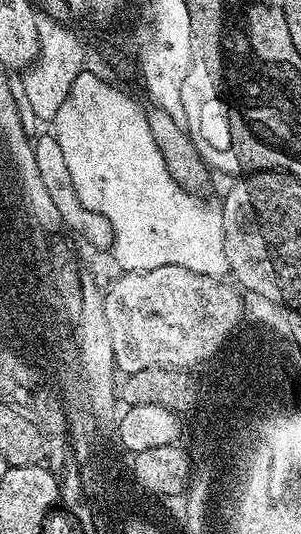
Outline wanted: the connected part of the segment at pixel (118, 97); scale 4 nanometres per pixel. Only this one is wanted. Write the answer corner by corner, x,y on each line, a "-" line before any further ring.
92,74
79,75
70,88
70,93
76,94
78,106
78,148
74,152
78,158
78,170
70,172
78,200
90,212
100,213
112,225
110,254
116,257
121,271
181,266
211,278
227,275
226,247
222,245
222,224
217,211
213,207
211,210
200,199
203,197
182,189
174,176
170,176
170,168
166,168
166,160
150,133
145,107
140,107
119,88
119,85
98,80

